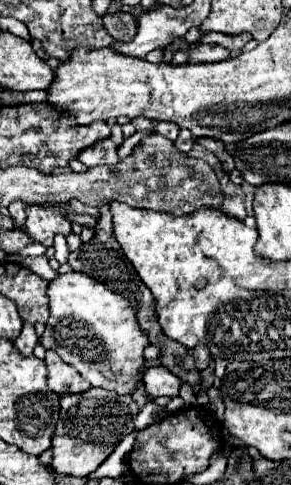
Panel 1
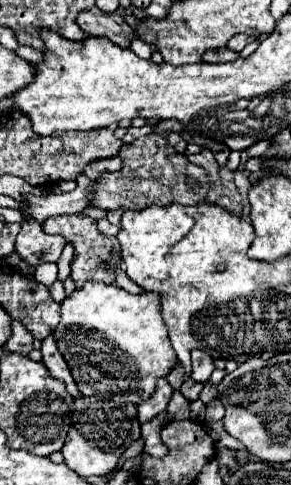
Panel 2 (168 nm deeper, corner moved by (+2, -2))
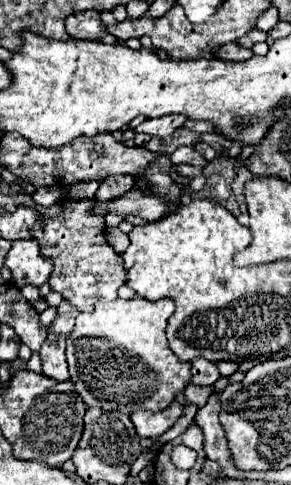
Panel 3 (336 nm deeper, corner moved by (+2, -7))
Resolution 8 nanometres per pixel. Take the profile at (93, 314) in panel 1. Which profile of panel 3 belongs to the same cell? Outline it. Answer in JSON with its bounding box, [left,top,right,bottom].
[67,296,191,414]

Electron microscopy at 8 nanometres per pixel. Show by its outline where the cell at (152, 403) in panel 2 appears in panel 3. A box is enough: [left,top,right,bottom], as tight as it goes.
[129,404,183,438]

